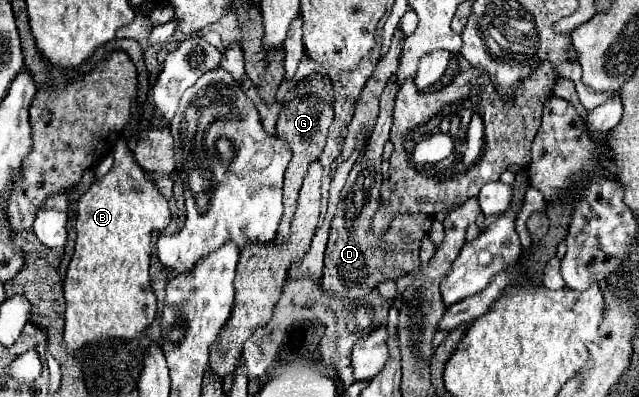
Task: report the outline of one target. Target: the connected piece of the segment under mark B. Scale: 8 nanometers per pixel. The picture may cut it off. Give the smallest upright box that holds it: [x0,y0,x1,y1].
[64,138,172,350]

